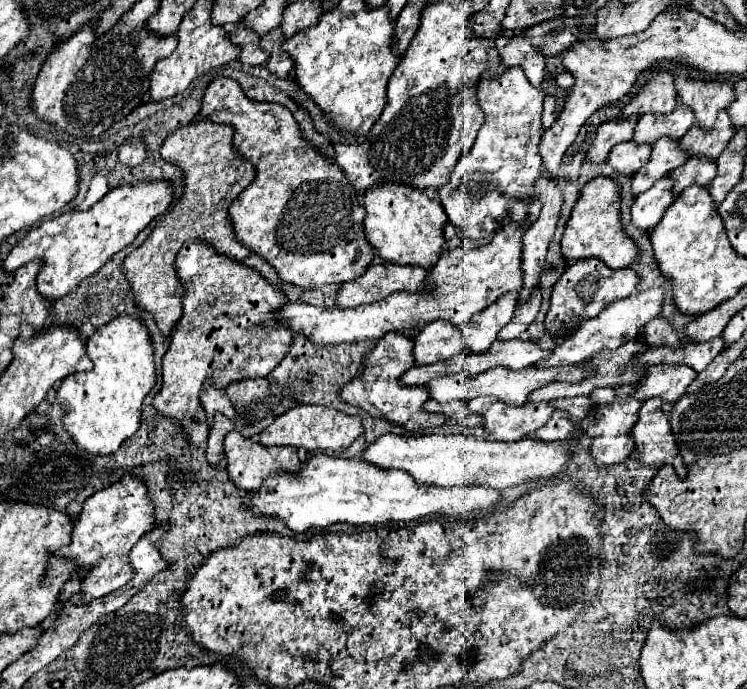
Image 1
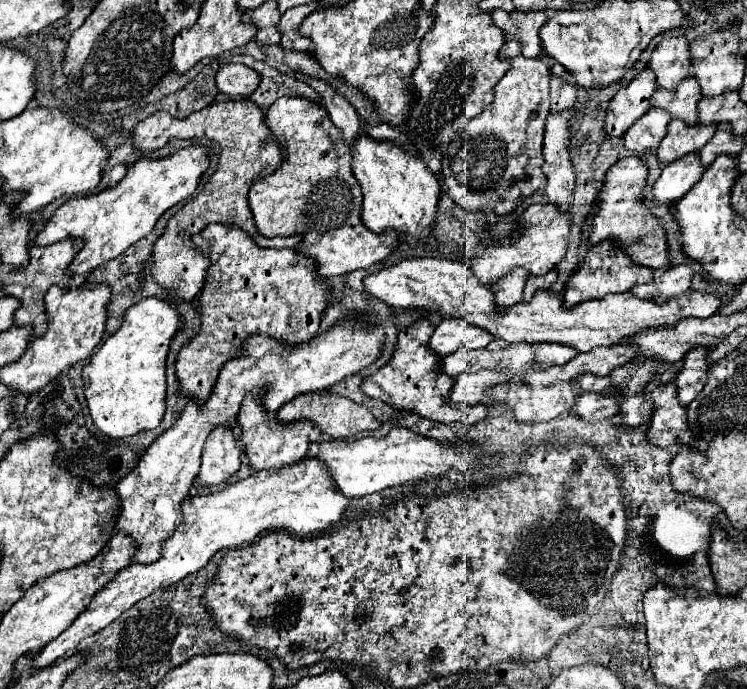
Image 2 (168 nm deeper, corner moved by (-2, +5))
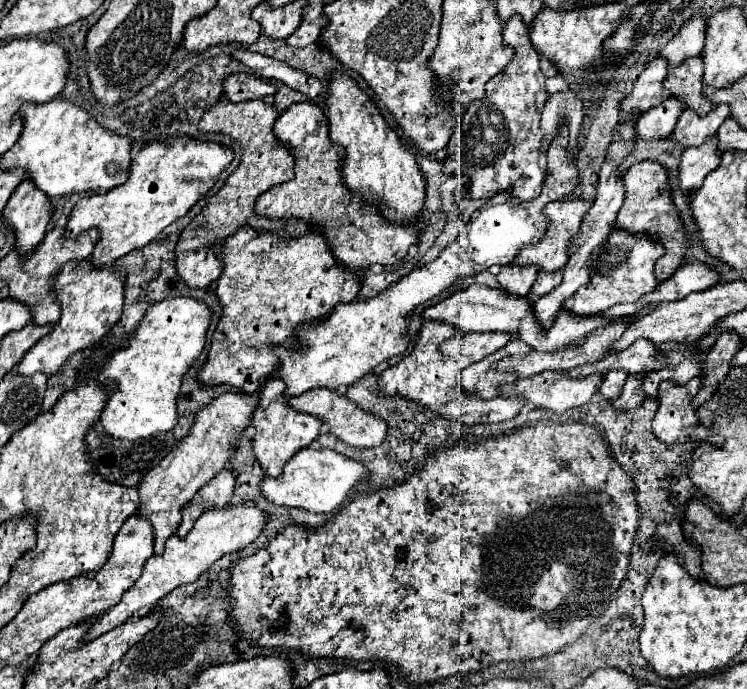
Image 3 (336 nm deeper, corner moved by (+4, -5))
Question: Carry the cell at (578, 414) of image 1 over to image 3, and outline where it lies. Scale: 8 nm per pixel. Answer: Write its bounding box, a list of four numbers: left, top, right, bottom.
[599,370,629,400]

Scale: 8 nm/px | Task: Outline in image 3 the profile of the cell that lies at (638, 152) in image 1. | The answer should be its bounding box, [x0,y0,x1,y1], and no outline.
[635,96,685,140]

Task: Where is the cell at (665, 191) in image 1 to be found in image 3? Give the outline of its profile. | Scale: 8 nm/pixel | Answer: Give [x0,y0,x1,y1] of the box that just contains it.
[679,136,721,190]

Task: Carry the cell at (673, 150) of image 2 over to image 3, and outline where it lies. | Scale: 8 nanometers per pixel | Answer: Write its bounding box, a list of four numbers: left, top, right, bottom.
[673,104,731,146]

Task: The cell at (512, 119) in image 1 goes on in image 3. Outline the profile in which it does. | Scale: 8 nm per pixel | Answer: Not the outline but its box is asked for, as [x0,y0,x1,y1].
[443,16,549,198]

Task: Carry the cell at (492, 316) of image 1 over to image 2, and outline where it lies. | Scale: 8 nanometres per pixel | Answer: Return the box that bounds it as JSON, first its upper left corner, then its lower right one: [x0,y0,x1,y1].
[495,270,527,310]

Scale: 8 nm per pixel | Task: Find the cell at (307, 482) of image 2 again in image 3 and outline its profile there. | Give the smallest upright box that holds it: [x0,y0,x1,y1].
[85,502,265,642]

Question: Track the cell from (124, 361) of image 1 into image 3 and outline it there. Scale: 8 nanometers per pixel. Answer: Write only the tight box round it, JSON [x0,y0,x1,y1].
[97,298,211,440]

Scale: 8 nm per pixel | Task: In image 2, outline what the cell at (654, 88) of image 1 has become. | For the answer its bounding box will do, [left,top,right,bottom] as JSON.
[647,38,691,88]

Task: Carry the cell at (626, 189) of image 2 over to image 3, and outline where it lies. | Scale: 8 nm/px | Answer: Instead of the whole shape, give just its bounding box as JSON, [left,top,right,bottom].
[617,160,689,282]

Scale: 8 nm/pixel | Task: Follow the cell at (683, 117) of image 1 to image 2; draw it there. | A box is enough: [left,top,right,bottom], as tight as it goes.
[651,78,701,126]

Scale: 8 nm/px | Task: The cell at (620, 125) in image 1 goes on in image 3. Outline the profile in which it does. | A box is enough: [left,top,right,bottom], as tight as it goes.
[621,56,669,120]

